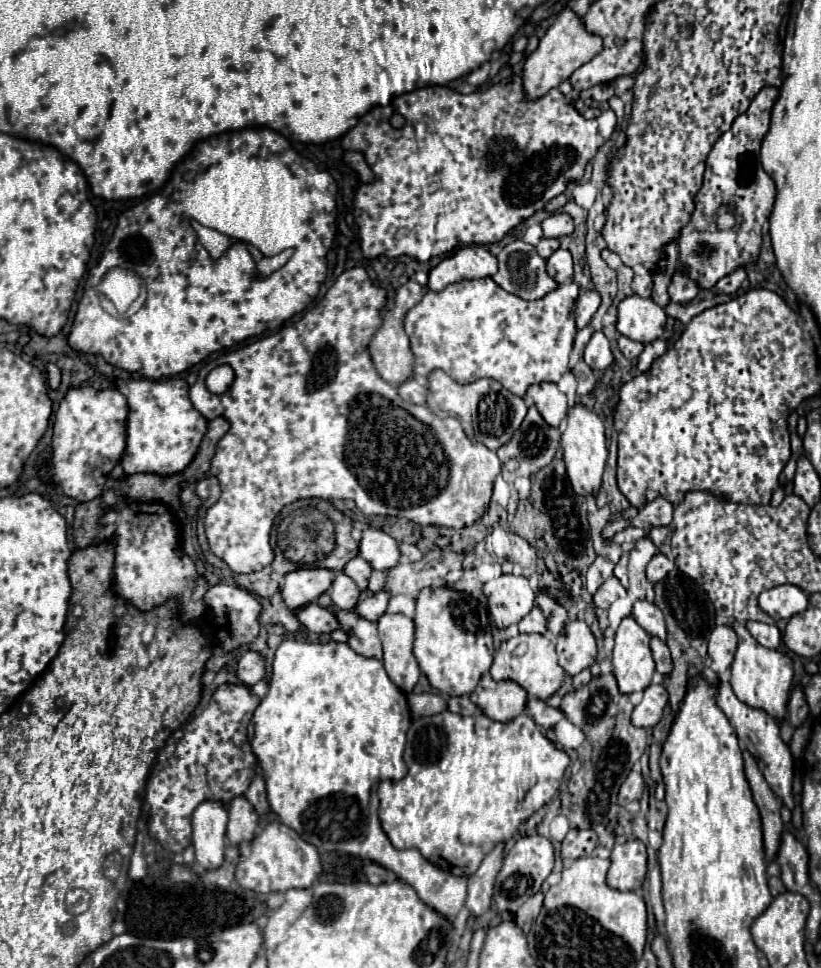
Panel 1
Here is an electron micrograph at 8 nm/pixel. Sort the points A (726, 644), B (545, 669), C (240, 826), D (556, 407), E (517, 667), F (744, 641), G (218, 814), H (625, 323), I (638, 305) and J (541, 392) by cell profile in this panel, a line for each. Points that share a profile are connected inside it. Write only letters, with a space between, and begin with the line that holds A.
A
B E
C
D J
F
G
H I

